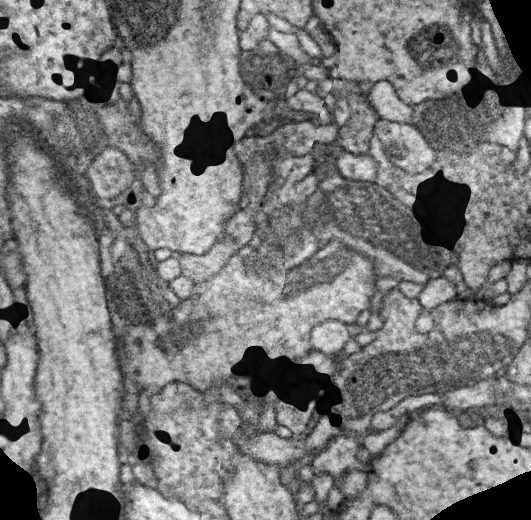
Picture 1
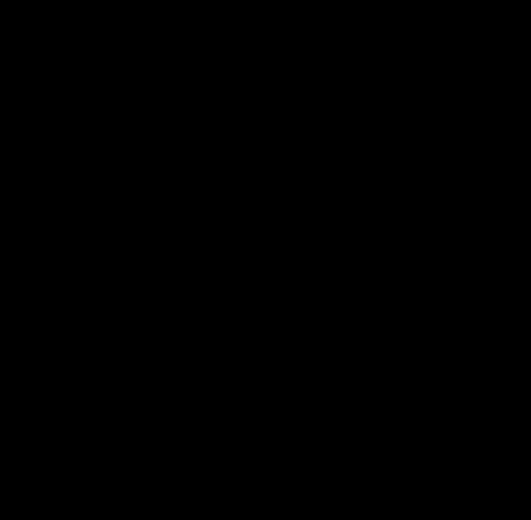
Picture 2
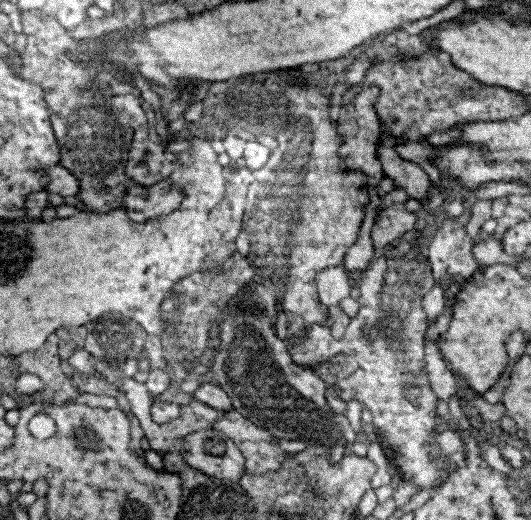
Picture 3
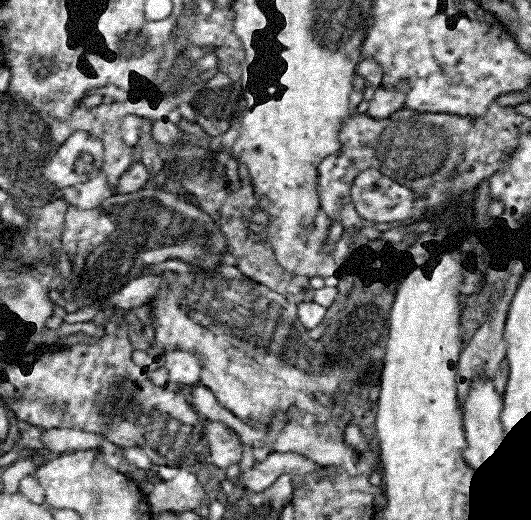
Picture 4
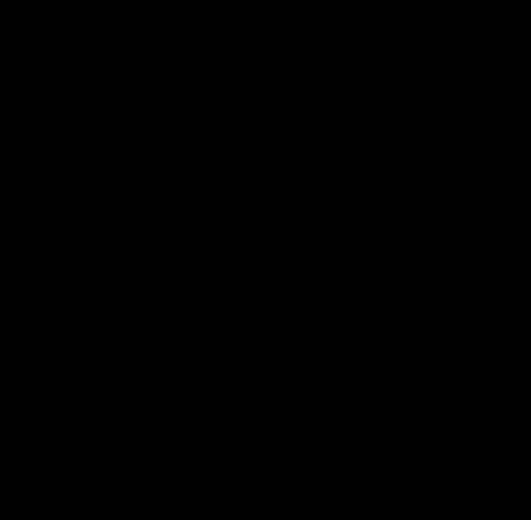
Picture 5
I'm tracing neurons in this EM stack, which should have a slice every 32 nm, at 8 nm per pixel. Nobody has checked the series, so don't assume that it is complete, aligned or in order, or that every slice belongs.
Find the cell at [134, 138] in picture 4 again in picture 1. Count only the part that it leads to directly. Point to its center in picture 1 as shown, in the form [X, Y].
[342, 113]

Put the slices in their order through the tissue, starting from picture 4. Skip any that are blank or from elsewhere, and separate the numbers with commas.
4, 3, 1

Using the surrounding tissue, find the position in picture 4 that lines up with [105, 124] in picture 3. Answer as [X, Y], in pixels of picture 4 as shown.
[423, 164]

